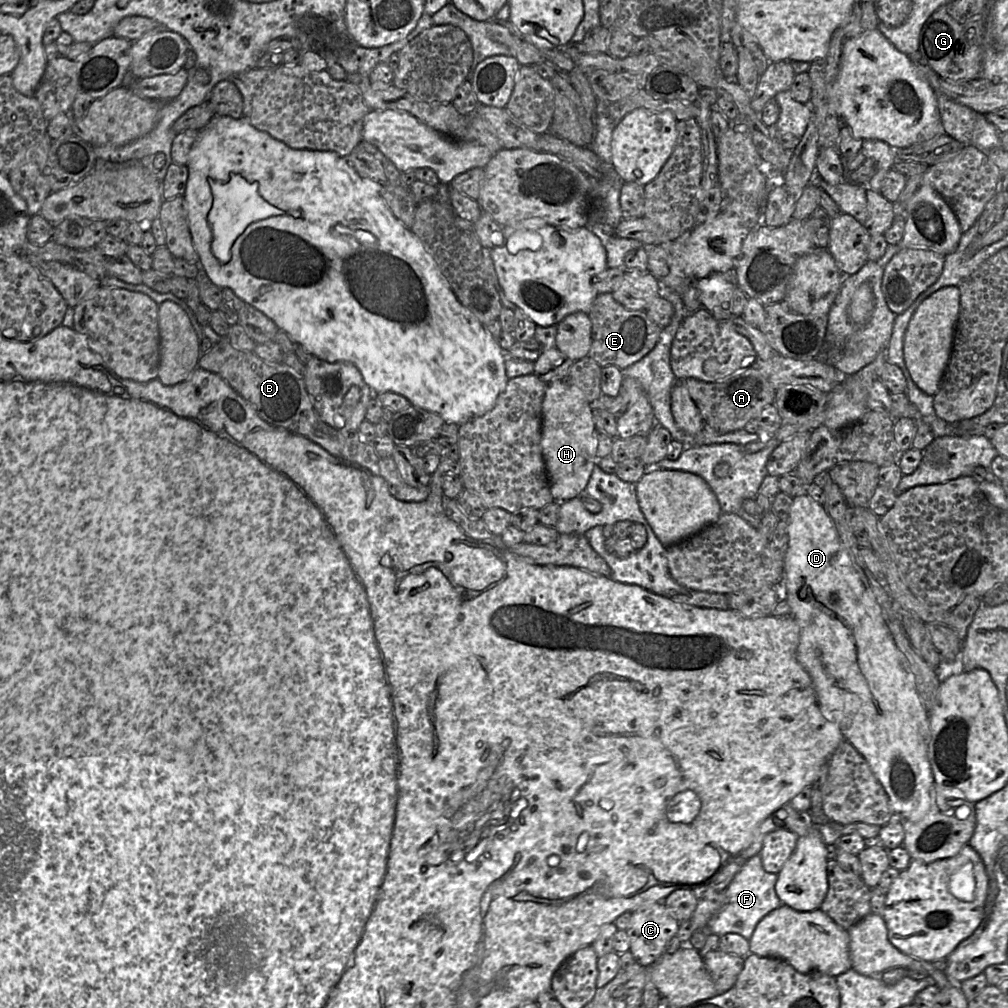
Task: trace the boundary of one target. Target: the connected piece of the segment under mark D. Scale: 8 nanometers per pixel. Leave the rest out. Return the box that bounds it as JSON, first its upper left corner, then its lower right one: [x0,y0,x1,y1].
[782,492,934,821]

